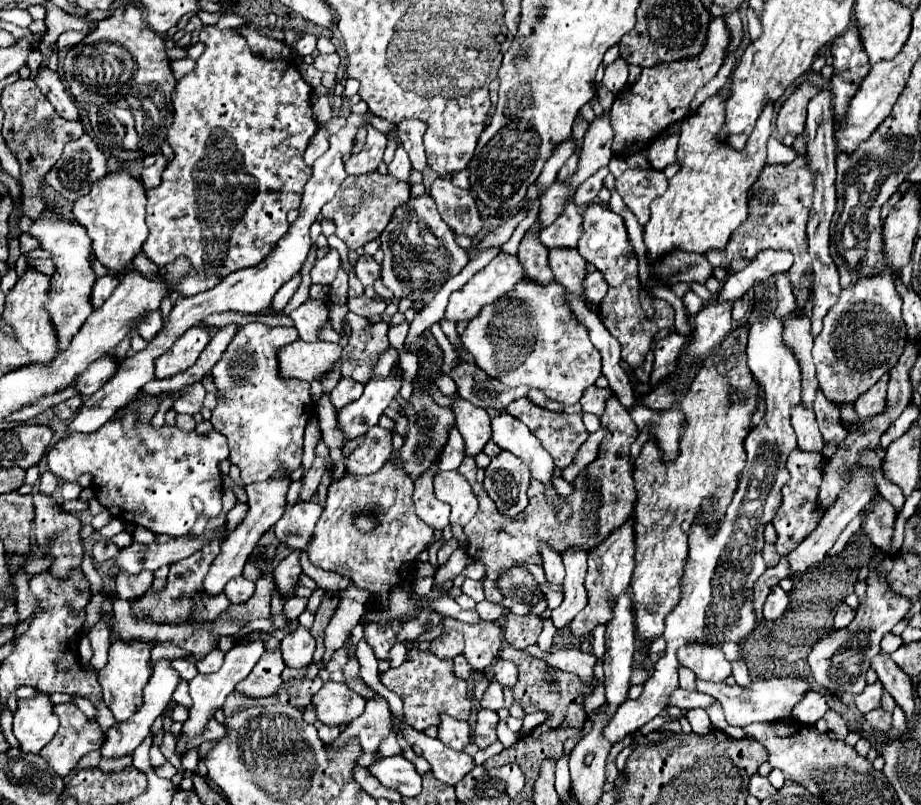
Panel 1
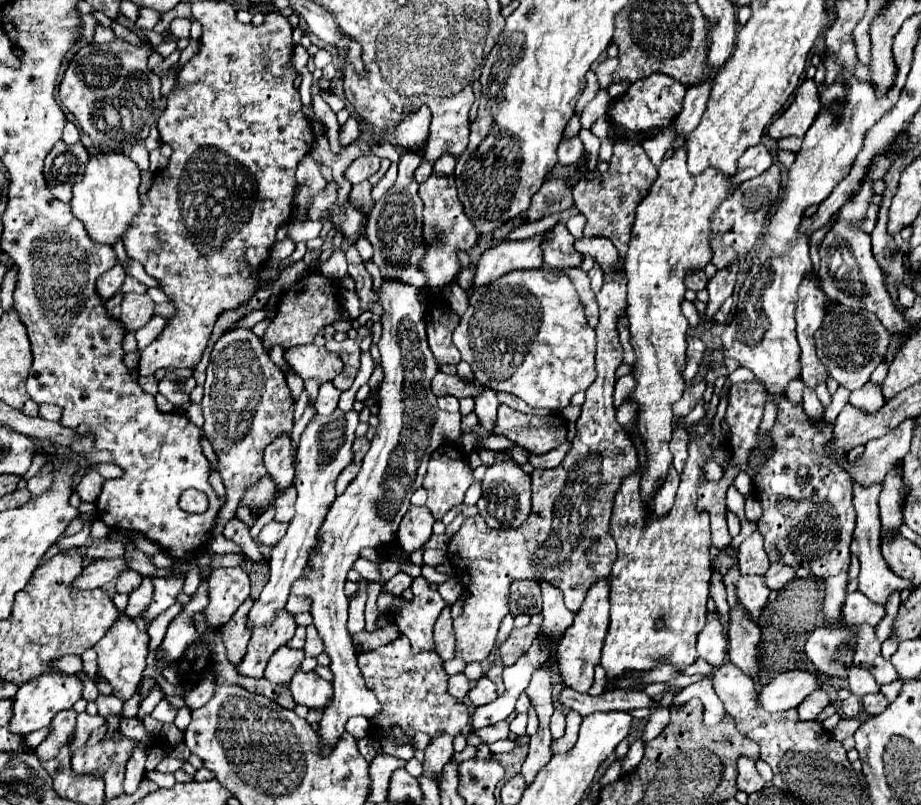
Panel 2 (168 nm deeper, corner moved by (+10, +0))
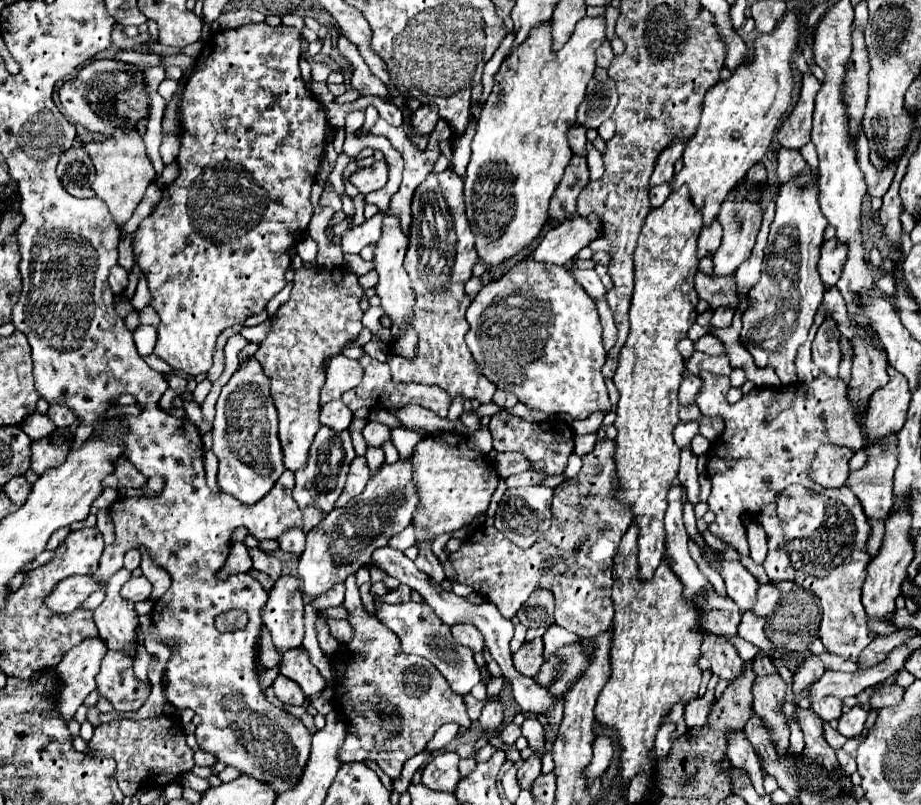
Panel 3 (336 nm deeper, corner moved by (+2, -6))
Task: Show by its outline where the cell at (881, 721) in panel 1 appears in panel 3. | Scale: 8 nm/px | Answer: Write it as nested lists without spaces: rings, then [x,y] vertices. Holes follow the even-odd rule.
[[[896,683],[892,685],[884,685],[880,689],[876,689],[872,695],[870,695],[870,705],[874,709],[882,709],[882,707],[894,707],[898,705],[898,701],[902,701],[902,695],[904,695],[904,689]]]

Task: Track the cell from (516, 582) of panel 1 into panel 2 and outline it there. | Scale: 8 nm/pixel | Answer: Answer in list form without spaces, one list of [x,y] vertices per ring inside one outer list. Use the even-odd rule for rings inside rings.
[[[516,579],[510,585],[510,613],[536,615],[540,613],[542,597],[538,591],[538,581],[534,579]]]

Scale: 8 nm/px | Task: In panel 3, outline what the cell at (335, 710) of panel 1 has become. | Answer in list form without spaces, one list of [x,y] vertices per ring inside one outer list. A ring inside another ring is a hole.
[[[302,645],[282,653],[280,675],[298,683],[306,697],[310,697],[314,693],[320,693],[326,687],[326,681],[322,679],[318,669],[310,663],[310,655]]]

